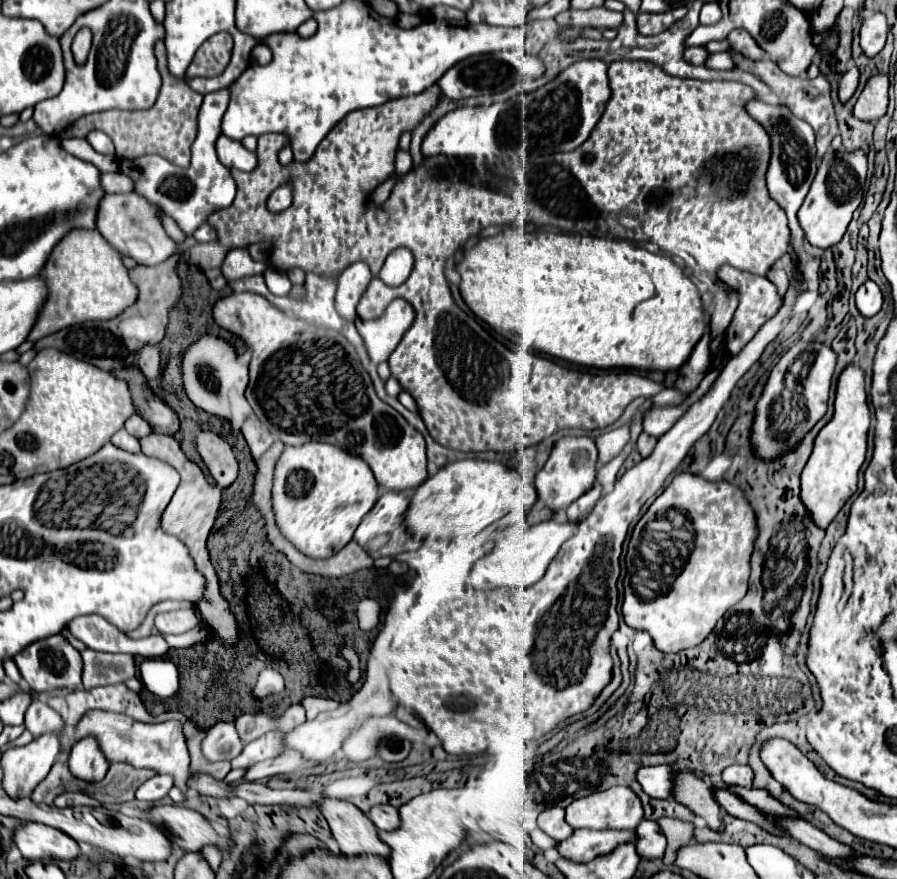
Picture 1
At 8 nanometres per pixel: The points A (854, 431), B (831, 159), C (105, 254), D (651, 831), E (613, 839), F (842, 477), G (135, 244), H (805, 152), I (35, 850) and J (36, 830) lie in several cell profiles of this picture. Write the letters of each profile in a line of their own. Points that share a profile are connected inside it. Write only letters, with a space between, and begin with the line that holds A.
A F
B
C
D
E
G
H
I J

